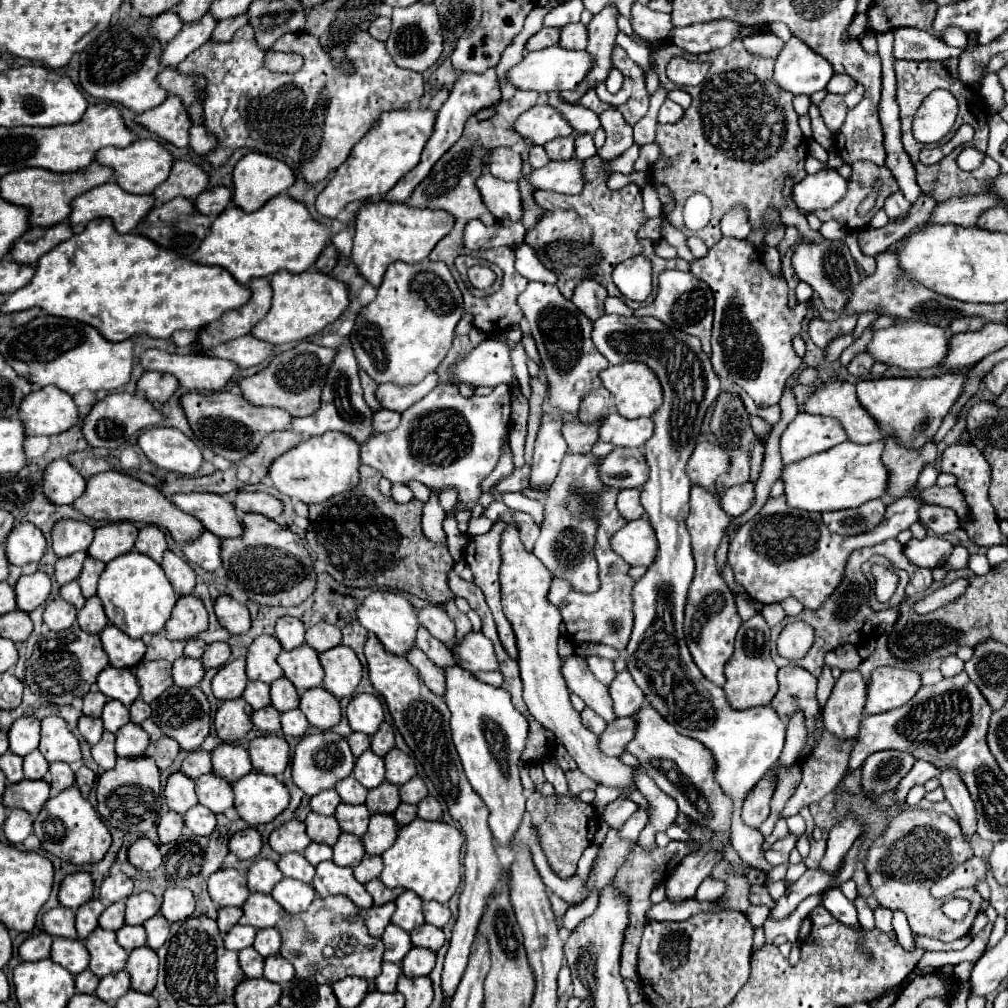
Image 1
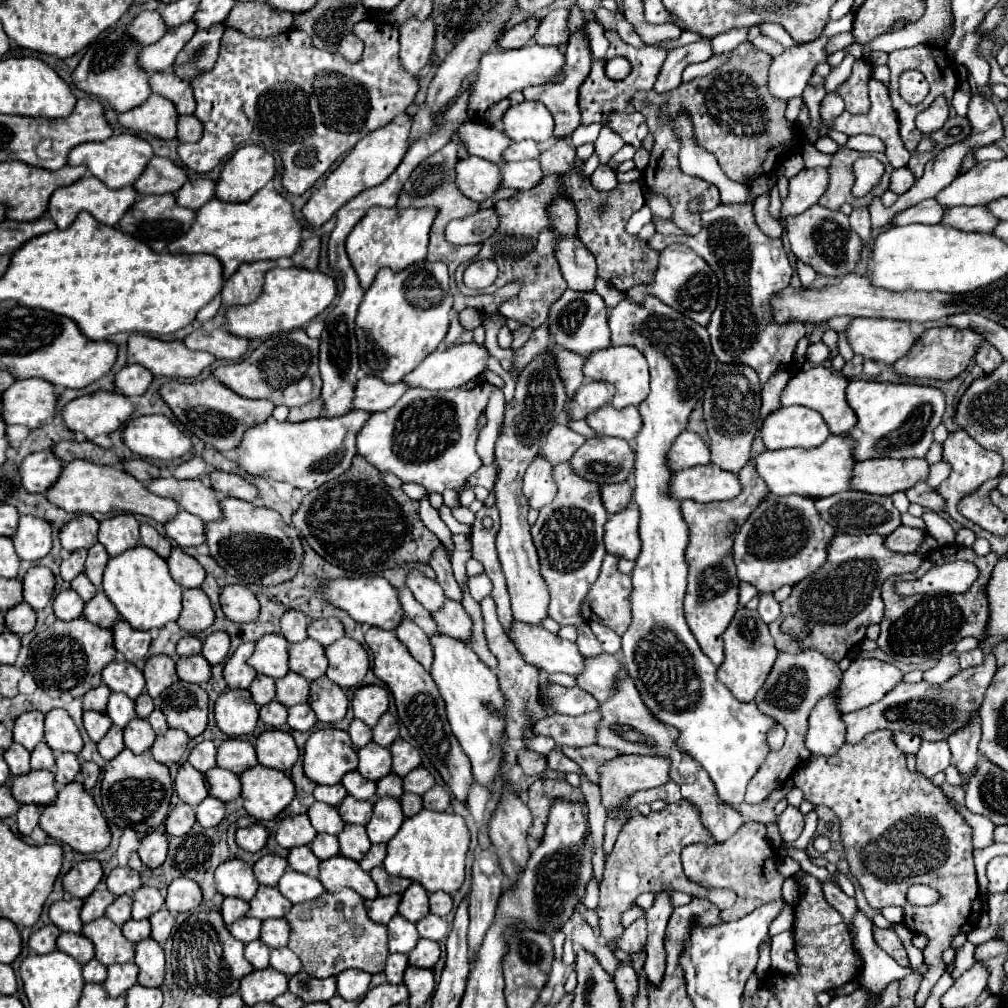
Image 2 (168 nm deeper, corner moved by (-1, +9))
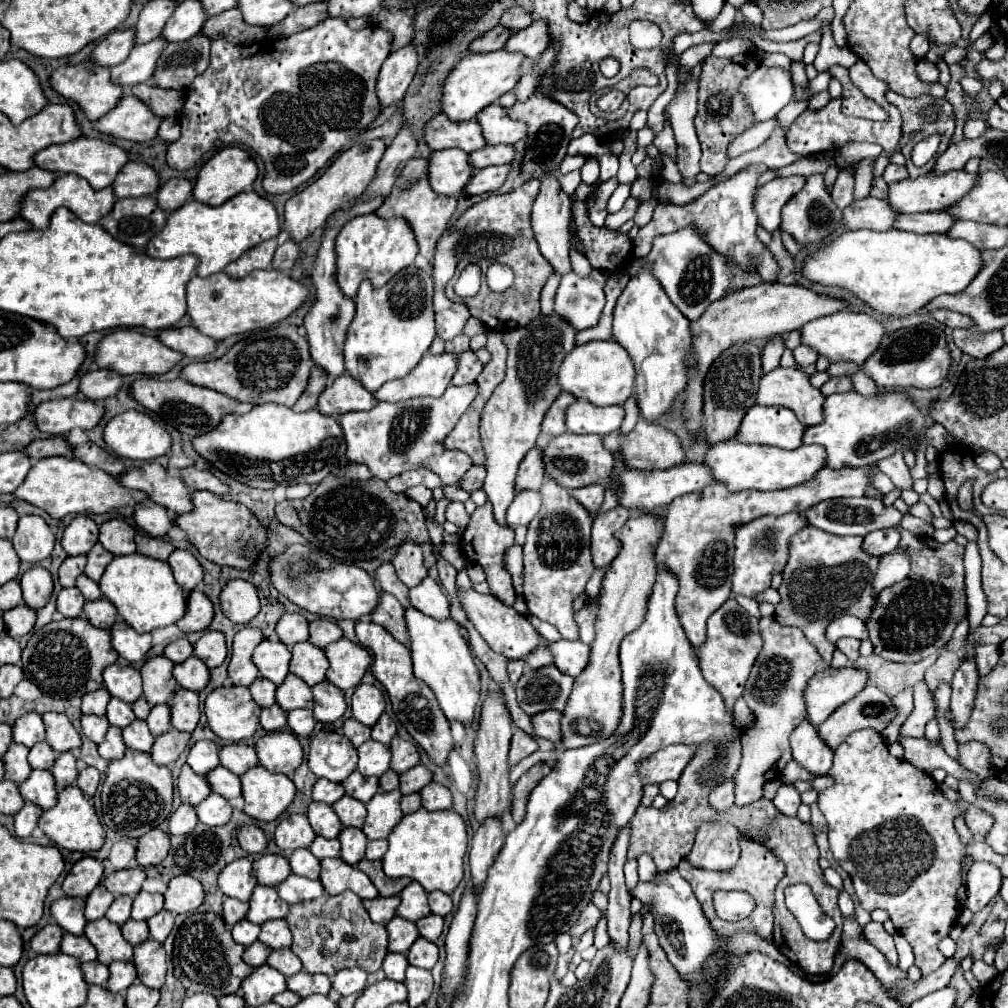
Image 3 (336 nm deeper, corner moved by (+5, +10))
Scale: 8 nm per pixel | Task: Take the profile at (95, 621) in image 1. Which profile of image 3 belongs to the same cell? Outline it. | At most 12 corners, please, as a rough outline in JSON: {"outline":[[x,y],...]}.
{"outline":[[101,597],[85,603],[85,617],[101,629],[117,619],[115,605]]}

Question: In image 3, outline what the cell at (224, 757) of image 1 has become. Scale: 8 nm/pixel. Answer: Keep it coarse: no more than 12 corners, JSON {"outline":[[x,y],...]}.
{"outline":[[225,745],[221,765],[243,775],[259,765],[253,745]]}

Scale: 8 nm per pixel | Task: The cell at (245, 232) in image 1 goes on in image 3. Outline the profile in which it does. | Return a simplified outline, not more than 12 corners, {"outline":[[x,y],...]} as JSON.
{"outline":[[255,191],[219,207],[191,199],[145,253],[195,255],[209,277],[277,237],[275,207]]}

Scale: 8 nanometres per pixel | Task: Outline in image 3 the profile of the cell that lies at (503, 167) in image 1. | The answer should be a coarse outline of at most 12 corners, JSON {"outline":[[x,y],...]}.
{"outline":[[443,113],[425,123],[429,149],[457,147],[473,153],[485,147],[473,121],[449,121]]}

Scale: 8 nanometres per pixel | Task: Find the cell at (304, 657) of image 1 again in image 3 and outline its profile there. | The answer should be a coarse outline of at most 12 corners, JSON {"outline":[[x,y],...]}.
{"outline":[[309,641],[291,649],[291,673],[309,687],[325,681],[329,661]]}

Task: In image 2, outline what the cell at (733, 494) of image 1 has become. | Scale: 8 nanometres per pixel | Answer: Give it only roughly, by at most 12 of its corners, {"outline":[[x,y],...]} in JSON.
{"outline":[[715,464],[671,478],[679,500],[719,502],[739,496],[739,478]]}

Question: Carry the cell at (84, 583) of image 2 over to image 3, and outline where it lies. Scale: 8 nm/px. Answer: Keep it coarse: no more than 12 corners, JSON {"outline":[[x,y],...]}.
{"outline":[[87,575],[77,579],[77,587],[87,601],[101,597],[99,585]]}

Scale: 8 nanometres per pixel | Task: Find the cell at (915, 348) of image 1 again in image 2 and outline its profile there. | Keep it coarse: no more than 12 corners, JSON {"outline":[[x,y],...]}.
{"outline":[[855,318],[855,354],[895,364],[919,340],[907,320]]}

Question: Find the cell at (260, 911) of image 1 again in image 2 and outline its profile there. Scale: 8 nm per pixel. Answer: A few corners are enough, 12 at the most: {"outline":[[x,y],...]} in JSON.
{"outline":[[259,886],[247,916],[281,918],[291,902],[277,888]]}

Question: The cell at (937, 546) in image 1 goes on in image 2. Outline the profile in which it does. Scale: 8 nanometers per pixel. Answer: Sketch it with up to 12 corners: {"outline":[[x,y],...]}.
{"outline":[[899,526],[885,538],[893,552],[917,552],[927,530]]}

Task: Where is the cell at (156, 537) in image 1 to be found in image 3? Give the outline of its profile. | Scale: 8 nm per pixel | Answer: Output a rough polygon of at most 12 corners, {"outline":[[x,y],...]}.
{"outline":[[135,535],[141,555],[167,561],[175,551],[169,541],[151,535]]}

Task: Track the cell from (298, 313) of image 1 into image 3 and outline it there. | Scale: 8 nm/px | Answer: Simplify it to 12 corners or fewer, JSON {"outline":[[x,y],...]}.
{"outline":[[275,269],[189,279],[187,313],[215,341],[269,329],[301,307]]}

